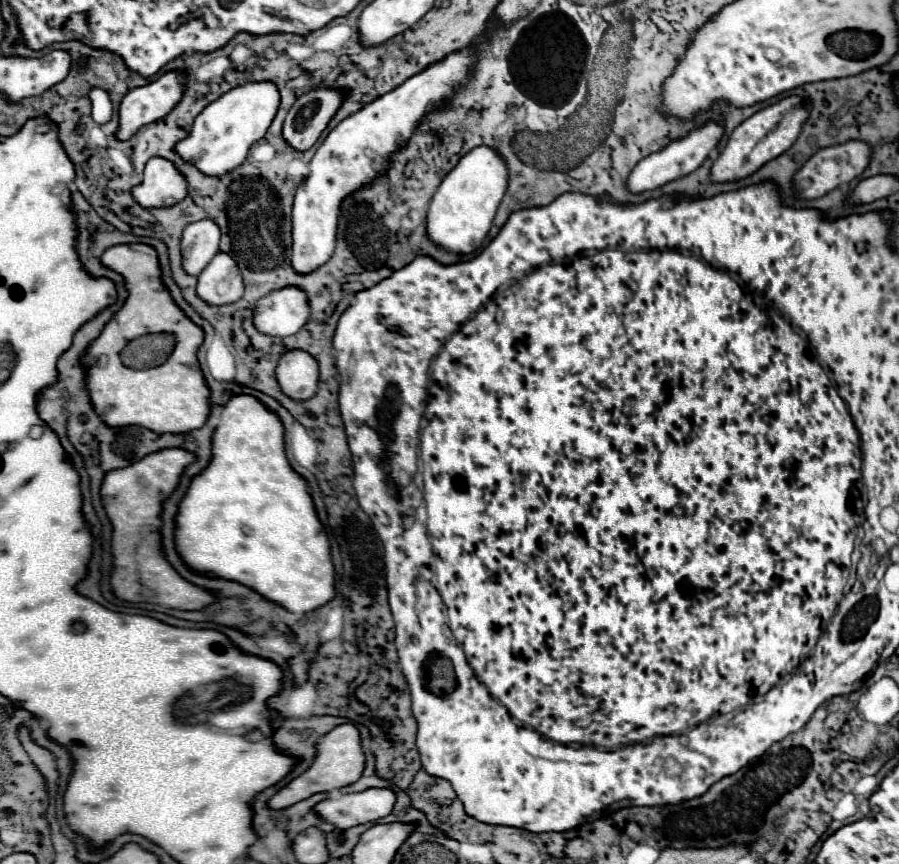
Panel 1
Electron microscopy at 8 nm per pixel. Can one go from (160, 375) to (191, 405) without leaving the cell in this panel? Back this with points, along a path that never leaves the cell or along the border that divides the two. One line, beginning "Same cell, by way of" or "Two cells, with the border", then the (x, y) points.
Same cell, by way of (176, 393)

